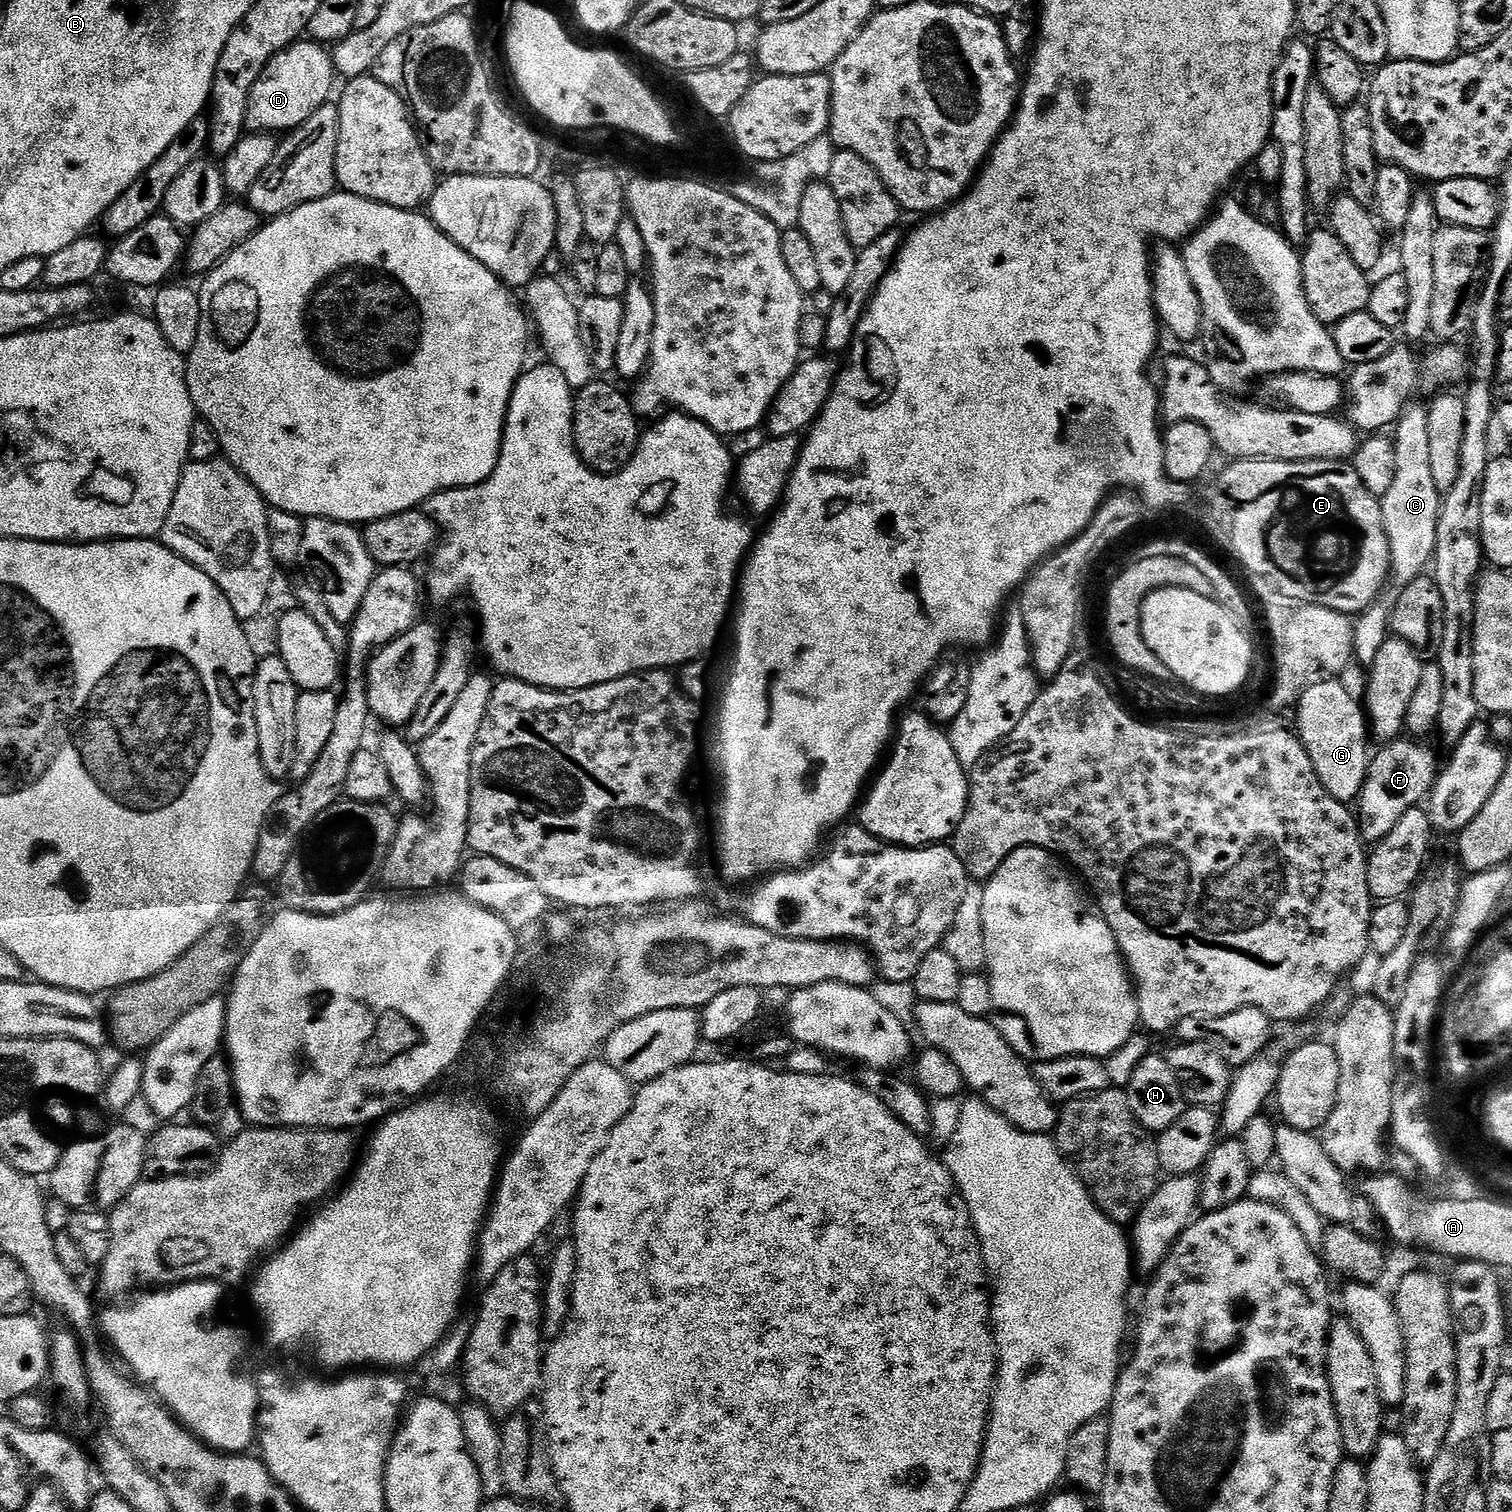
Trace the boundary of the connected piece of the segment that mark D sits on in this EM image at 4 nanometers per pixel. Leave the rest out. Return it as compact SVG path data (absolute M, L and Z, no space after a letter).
M301 38L289 48L284 48L266 66L260 80L250 90L250 102L246 106L248 132L287 134L295 132L323 104L333 99L332 87L338 81L338 73L332 64L331 51L323 44Z

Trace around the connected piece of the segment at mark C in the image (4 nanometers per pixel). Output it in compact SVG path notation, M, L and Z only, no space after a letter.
M1419 403L1409 404L1394 425L1393 446L1398 470L1390 490L1386 490L1382 497L1382 514L1392 559L1390 580L1393 585L1396 583L1397 589L1405 588L1414 582L1414 578L1425 575L1431 565L1436 552L1436 531L1442 503L1442 493L1434 486L1430 470L1428 409Z

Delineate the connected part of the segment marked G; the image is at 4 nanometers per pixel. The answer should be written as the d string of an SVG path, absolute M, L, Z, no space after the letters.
M1329 678L1312 684L1300 695L1300 701L1294 705L1294 731L1306 754L1310 754L1310 762L1314 762L1318 782L1326 786L1326 794L1338 798L1338 802L1351 805L1359 801L1360 791L1366 782L1370 759L1370 725L1365 705L1361 701L1359 704L1352 697L1351 690L1340 682L1339 679Z

